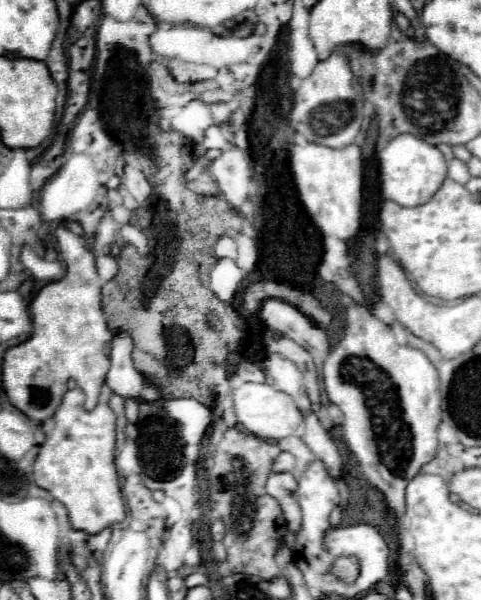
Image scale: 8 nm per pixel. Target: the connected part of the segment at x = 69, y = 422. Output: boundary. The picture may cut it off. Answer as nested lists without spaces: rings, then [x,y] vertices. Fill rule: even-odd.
[[[69,381],[69,389],[53,415],[55,427],[47,435],[47,441],[35,459],[33,481],[67,507],[69,521],[75,529],[99,533],[125,517],[125,503],[115,471],[117,417],[109,407],[111,391],[107,391],[107,387],[103,387],[95,409],[87,409],[87,395],[83,395],[83,392],[85,394],[85,391],[79,391],[75,381]]]

